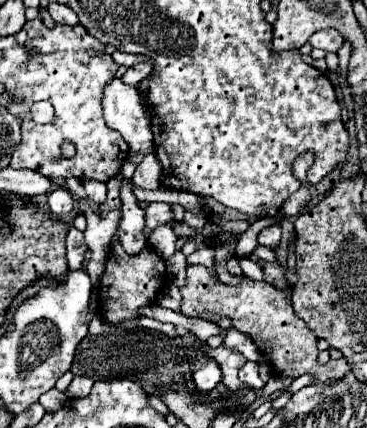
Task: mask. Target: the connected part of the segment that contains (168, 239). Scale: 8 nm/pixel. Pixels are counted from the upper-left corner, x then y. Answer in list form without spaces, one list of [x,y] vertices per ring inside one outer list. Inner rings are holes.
[[[165,225],[161,229],[155,229],[149,237],[149,245],[159,253],[163,255],[163,259],[169,259],[167,255],[173,255],[175,251],[175,243],[177,243],[177,235],[173,233],[171,225]],[[157,231],[157,233],[155,233]],[[161,231],[161,233],[159,233]]]

